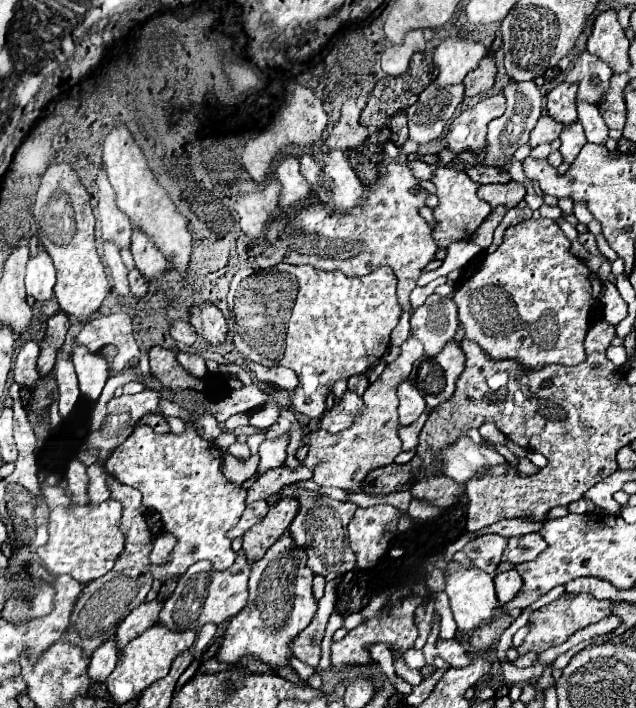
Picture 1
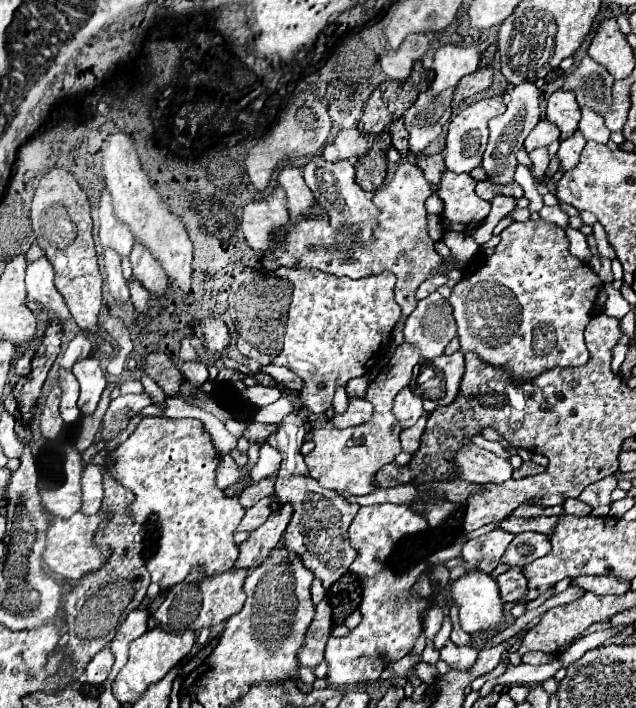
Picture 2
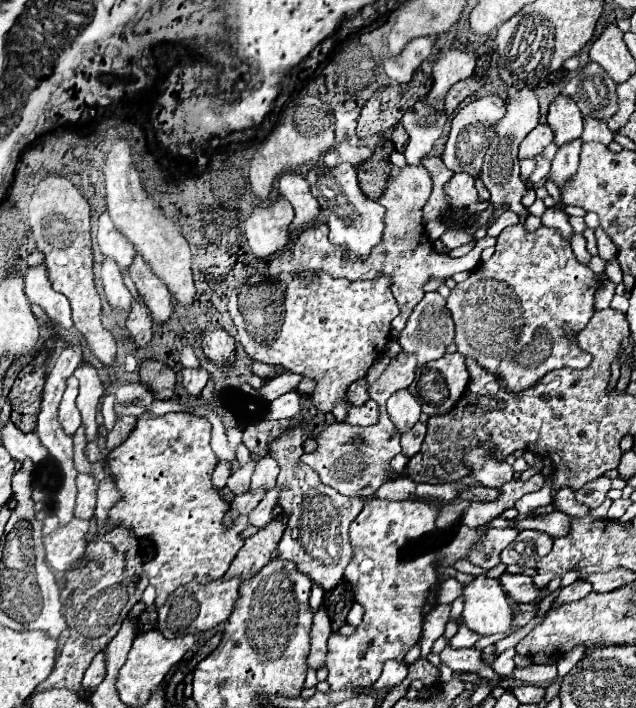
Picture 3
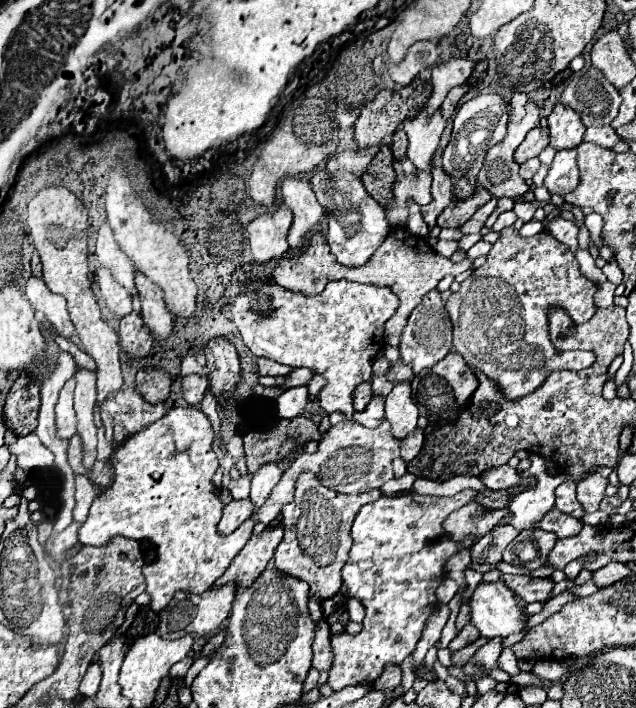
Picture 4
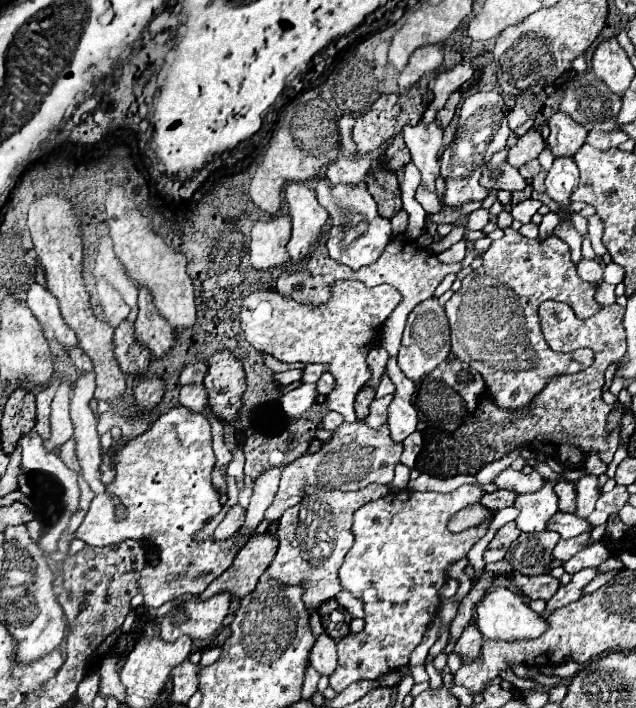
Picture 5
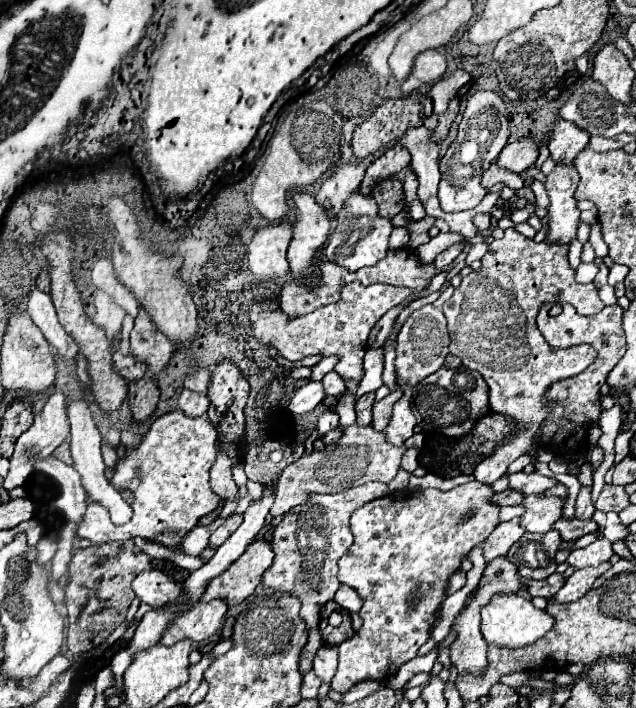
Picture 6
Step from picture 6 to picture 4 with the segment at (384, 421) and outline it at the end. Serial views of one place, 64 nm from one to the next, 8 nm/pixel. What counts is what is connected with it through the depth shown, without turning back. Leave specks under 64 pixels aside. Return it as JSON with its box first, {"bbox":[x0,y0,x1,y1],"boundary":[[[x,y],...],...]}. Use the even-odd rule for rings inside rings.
{"bbox":[354,396,384,428],"boundary":[[[374,396],[362,414],[354,412],[354,422],[362,424],[366,428],[380,426],[384,422],[384,396],[382,398]]]}

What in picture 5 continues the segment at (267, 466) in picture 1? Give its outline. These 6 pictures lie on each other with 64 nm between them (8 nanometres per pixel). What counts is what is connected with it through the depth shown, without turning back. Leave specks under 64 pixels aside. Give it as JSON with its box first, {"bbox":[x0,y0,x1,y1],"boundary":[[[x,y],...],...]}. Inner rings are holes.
{"bbox":[238,468,282,540],"boundary":[[[270,468],[260,478],[256,478],[256,488],[250,498],[250,506],[246,510],[246,522],[238,530],[240,538],[248,540],[256,532],[258,524],[264,520],[264,512],[268,510],[268,506],[272,504],[272,500],[276,496],[280,474],[282,474],[282,468]]]}

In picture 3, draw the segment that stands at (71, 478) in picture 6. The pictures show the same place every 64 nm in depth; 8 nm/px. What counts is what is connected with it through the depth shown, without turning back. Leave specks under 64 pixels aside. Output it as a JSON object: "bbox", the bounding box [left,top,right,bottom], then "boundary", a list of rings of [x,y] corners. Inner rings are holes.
{"bbox":[2,422,50,464],"boundary":[[[8,422],[2,428],[2,444],[10,452],[10,456],[14,460],[18,460],[18,462],[32,460],[34,464],[40,464],[50,456],[48,450],[40,444],[40,440],[38,440],[38,436],[34,432],[24,434],[12,422]]]}

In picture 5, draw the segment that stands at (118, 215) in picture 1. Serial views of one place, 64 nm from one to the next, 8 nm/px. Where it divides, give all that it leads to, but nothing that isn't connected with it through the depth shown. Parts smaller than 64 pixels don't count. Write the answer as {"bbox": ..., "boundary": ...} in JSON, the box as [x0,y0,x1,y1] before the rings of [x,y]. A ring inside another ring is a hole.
{"bbox":[94,236,138,308],"boundary":[[[104,236],[104,238],[100,240],[94,276],[108,280],[108,284],[112,284],[112,288],[116,288],[116,290],[120,292],[122,300],[124,300],[130,308],[136,306],[138,288],[136,288],[136,284],[126,276],[126,272],[122,270],[122,264],[120,264],[118,258],[114,256],[110,236]]]}

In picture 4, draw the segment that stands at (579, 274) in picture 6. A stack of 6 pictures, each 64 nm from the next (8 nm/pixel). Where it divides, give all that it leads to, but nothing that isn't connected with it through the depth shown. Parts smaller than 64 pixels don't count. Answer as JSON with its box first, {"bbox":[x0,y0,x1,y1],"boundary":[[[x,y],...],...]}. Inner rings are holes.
{"bbox":[576,250,606,284],"boundary":[[[578,250],[576,260],[578,260],[578,264],[580,264],[582,274],[584,274],[588,280],[592,280],[594,284],[602,284],[602,282],[606,282],[606,276],[602,274],[602,270],[596,266],[594,258],[592,258],[586,250]]]}

